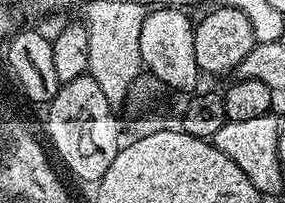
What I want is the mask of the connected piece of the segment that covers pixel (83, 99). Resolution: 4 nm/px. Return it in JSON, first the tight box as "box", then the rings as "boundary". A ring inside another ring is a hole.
{"box":[45,72,123,184],"boundary":[[[86,72],[75,80],[60,83],[57,95],[47,104],[47,110],[49,115],[45,118],[45,130],[49,133],[50,144],[57,149],[58,156],[65,161],[66,168],[81,182],[90,182],[90,184],[100,182],[107,168],[111,168],[111,160],[115,160],[118,150],[121,149],[123,137],[121,138],[121,126],[113,115],[116,114],[115,108],[107,104],[107,98],[103,96],[93,77]]]}

